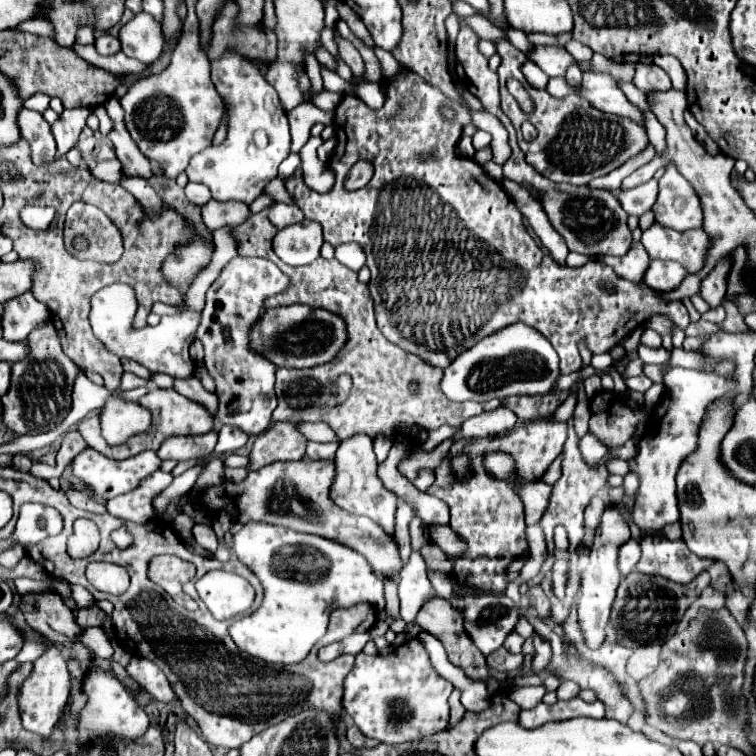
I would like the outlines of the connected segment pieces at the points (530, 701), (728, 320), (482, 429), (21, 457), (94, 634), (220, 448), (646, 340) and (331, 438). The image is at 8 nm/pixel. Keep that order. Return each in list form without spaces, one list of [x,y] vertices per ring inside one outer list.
[[[513,686],[509,698],[513,698],[521,708],[533,708],[543,700],[545,692],[545,686]]]
[[[725,302],[723,306],[725,306],[725,310],[727,310],[727,316],[725,316],[725,320],[721,322],[721,326],[719,326],[723,332],[746,332],[749,330],[749,327],[744,322],[744,318],[734,303]]]
[[[501,406],[497,410],[489,410],[489,412],[481,412],[469,420],[463,422],[461,432],[457,432],[451,437],[451,442],[457,442],[463,438],[491,438],[491,436],[499,436],[505,434],[509,430],[513,430],[517,424],[517,416],[513,414],[513,410]]]
[[[16,454],[13,456],[12,466],[21,472],[29,472],[32,464],[33,461],[28,454]]]
[[[99,626],[88,627],[81,635],[81,642],[84,646],[89,646],[99,658],[111,658],[113,648],[111,648],[112,639],[105,635],[103,629]]]
[[[221,426],[219,430],[219,442],[213,452],[215,454],[225,454],[225,452],[233,452],[245,446],[249,436],[245,436],[245,432],[237,430],[235,426]]]
[[[647,328],[647,330],[643,332],[643,336],[641,336],[639,344],[649,346],[649,348],[659,348],[659,346],[662,344],[662,338],[659,336],[659,334],[657,334],[657,332],[653,332],[651,328]]]
[[[315,422],[315,424],[299,424],[299,430],[313,442],[335,442],[339,444],[341,440],[335,436],[335,432],[325,424],[325,422]]]

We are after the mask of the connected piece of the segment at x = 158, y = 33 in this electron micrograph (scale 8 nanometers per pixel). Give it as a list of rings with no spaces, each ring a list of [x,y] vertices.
[[[143,12],[121,28],[119,40],[121,40],[121,50],[129,58],[137,58],[145,64],[155,62],[165,46],[161,22],[155,20],[151,14]]]

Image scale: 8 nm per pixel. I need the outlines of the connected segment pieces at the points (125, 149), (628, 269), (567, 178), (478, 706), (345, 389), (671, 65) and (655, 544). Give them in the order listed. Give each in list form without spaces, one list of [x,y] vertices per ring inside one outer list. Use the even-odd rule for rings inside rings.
[[[113,96],[109,98],[109,102],[105,102],[107,114],[109,118],[113,118],[113,130],[107,134],[107,138],[113,142],[117,158],[123,164],[123,172],[127,176],[141,176],[141,178],[151,178],[153,176],[153,168],[151,162],[139,152],[137,144],[131,140],[129,132],[125,130],[123,124],[123,110],[119,100]]]
[[[633,242],[629,252],[625,256],[605,255],[601,258],[607,266],[611,266],[621,278],[641,282],[643,270],[646,270],[650,263],[650,258],[641,242]]]
[[[507,38],[495,40],[497,54],[501,56],[499,64],[499,86],[501,86],[501,110],[509,116],[513,126],[517,128],[519,146],[525,152],[525,160],[541,172],[545,178],[553,182],[567,182],[567,184],[587,184],[591,178],[605,176],[611,170],[619,168],[623,162],[639,154],[647,146],[647,132],[645,128],[633,124],[631,120],[605,114],[585,102],[579,94],[569,94],[565,98],[553,98],[545,90],[537,90],[529,86],[525,80],[521,66],[527,62],[527,56],[519,52]],[[507,78],[515,78],[523,84],[529,98],[533,100],[535,108],[531,112],[523,112],[519,102],[509,94],[505,82]],[[529,120],[537,128],[537,138],[533,142],[525,142],[521,136],[521,122]]]
[[[419,630],[417,638],[421,638],[421,644],[425,646],[425,652],[429,654],[429,660],[433,662],[433,668],[461,692],[461,704],[471,712],[479,712],[483,708],[487,710],[491,698],[487,694],[485,684],[481,680],[469,678],[461,668],[453,666],[447,660],[447,654],[445,654],[443,646],[427,630]]]
[[[341,374],[335,384],[337,384],[337,404],[343,404],[345,398],[349,398],[349,392],[351,392],[351,376],[349,374]]]
[[[653,56],[653,62],[657,66],[661,66],[669,74],[669,78],[673,82],[673,88],[685,90],[685,80],[687,80],[685,78],[685,70],[683,70],[681,62],[675,56]]]
[[[645,536],[641,538],[641,560],[637,562],[637,572],[649,576],[663,576],[667,580],[687,584],[699,572],[709,570],[713,560],[695,556],[683,540],[671,542],[665,536]]]

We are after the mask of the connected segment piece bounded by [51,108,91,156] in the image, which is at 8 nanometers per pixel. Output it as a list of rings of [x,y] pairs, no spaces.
[[[73,108],[73,110],[63,110],[59,120],[51,126],[53,136],[57,140],[57,150],[61,156],[65,156],[75,144],[79,142],[79,134],[85,128],[85,120],[91,114],[89,108]]]

